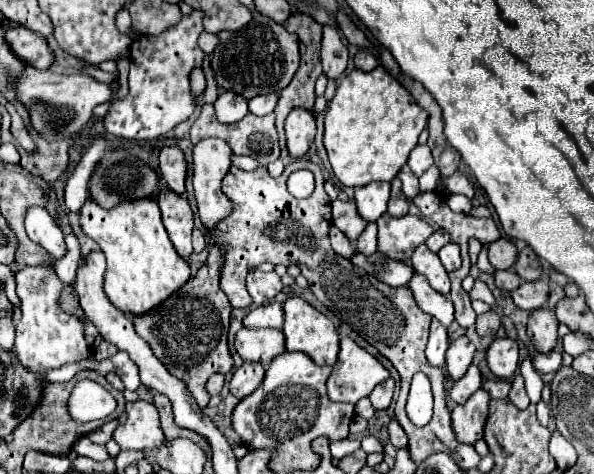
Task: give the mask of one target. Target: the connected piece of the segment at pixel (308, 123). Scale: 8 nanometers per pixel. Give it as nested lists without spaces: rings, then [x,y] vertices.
[[[297,108],[285,120],[287,132],[287,150],[293,158],[301,158],[307,154],[309,146],[315,138],[315,118],[309,110]]]

